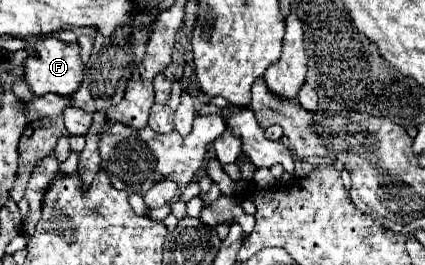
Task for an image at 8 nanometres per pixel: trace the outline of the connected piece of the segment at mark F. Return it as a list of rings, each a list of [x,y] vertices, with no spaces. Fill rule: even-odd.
[[[55,35],[39,39],[33,45],[29,57],[25,59],[25,81],[31,85],[31,89],[37,97],[43,97],[47,93],[57,93],[57,95],[75,93],[81,85],[83,71],[85,71],[85,67],[83,67],[83,59],[81,59],[81,45],[63,43]]]

